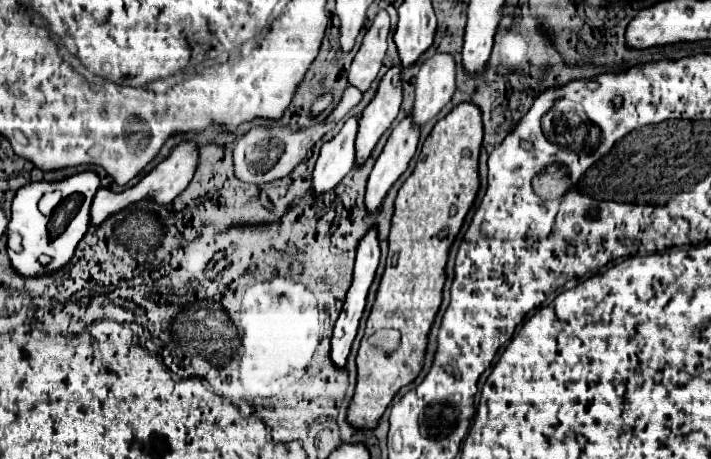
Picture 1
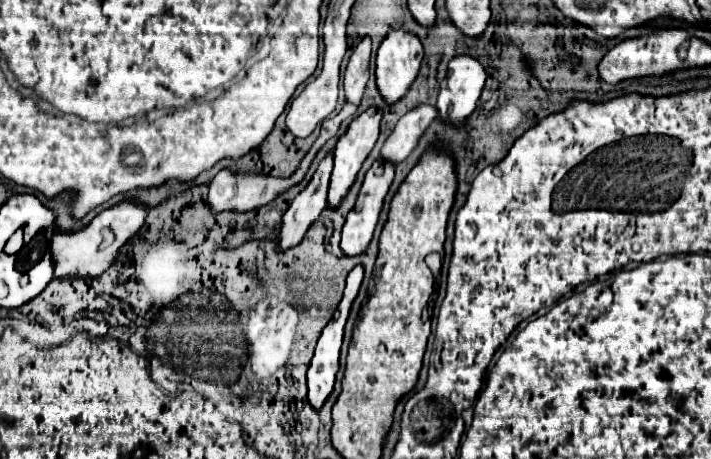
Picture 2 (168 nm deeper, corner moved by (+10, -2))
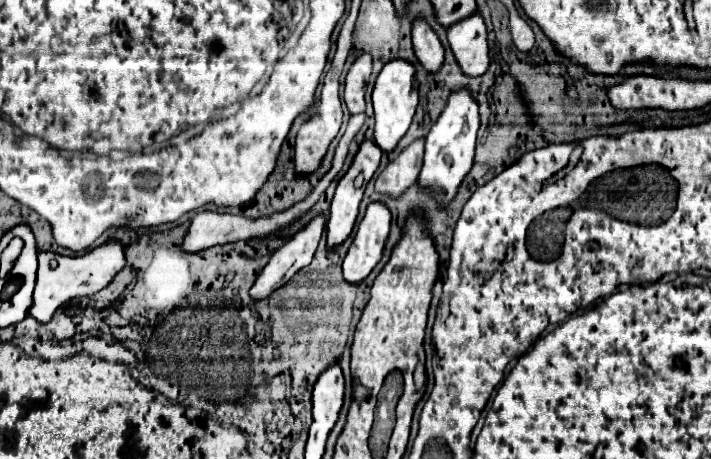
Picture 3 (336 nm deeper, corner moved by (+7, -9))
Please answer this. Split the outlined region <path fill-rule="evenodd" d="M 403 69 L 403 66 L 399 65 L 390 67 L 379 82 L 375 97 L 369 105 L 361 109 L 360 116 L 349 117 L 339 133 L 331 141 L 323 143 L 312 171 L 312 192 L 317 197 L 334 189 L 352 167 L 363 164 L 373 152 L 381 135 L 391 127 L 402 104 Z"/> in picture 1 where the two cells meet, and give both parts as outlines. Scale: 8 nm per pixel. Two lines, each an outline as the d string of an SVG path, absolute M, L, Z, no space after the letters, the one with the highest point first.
M393 65L379 82L371 103L361 109L356 135L356 165L363 164L373 152L381 135L391 127L402 104L403 66Z
M360 116L349 117L343 128L327 143L323 143L312 171L312 192L319 195L334 189L356 166L356 135Z

